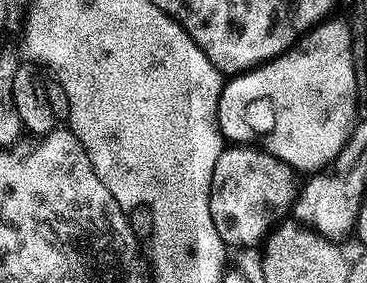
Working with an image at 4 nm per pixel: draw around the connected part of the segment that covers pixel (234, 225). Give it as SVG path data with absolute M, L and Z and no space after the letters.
M227 145L217 165L209 193L209 213L221 241L228 248L262 244L280 221L288 218L296 200L297 183L292 167L259 145Z

